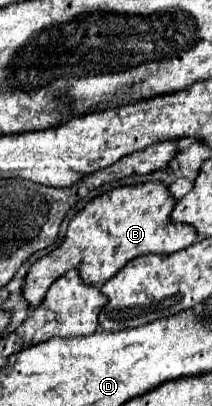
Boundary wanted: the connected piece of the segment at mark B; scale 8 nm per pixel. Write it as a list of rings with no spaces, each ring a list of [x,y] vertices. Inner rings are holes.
[[[160,181],[116,187],[108,193],[98,195],[72,217],[64,241],[48,255],[32,263],[26,273],[22,297],[30,309],[34,309],[38,303],[42,303],[46,289],[70,269],[76,269],[80,273],[82,283],[100,287],[134,257],[148,253],[176,253],[190,247],[196,241],[196,231],[190,225],[174,225],[170,221],[172,209],[174,199],[168,187],[164,187]]]

